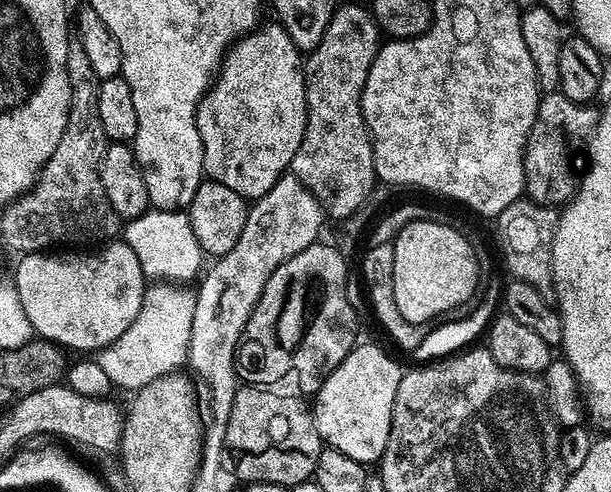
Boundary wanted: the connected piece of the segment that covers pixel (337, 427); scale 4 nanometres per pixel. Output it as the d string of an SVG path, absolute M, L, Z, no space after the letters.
M372 343L355 345L348 356L337 366L327 378L322 381L317 394L312 398L312 413L316 432L329 449L342 452L352 460L363 464L377 463L388 444L390 424L392 422L392 404L396 400L396 388L400 384L404 370L398 367L384 351Z

